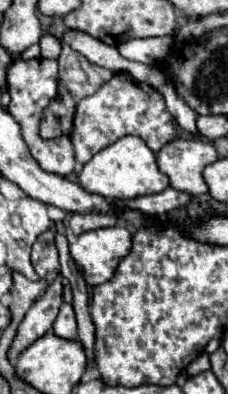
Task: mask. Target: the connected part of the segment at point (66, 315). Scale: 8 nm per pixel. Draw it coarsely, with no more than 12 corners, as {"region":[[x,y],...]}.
{"region":[[70,303],[60,307],[54,333],[64,339],[76,339],[78,327]]}

